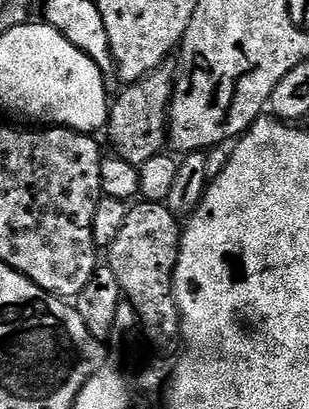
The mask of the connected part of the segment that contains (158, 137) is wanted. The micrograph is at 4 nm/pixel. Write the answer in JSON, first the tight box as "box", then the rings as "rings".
{"box":[108,65,176,168],"rings":[[[163,65],[152,69],[140,81],[127,83],[122,92],[113,96],[110,104],[108,132],[113,154],[124,162],[140,168],[144,161],[163,154],[168,143],[168,124],[170,121],[170,102],[174,96],[176,71],[173,66]]]}

